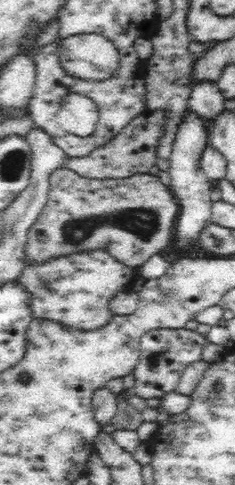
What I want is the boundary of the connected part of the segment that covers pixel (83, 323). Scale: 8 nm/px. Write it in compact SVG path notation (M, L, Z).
M105 248L87 250L68 256L48 259L42 264L26 264L19 284L29 293L31 316L51 320L81 331L95 331L107 325L114 317L109 301L129 287L138 269L117 261Z

